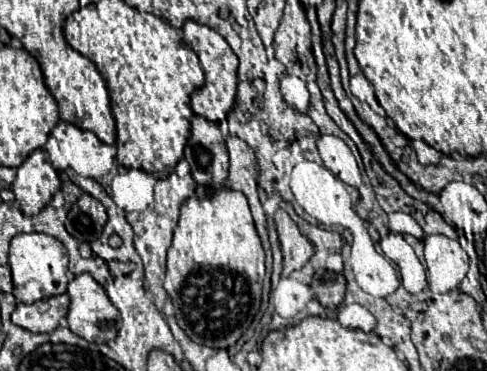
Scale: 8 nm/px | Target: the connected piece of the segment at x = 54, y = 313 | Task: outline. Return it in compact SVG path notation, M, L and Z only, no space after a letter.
M56 295L32 305L20 303L12 313L12 323L32 333L52 333L58 327L60 319L66 317L68 305L68 295Z

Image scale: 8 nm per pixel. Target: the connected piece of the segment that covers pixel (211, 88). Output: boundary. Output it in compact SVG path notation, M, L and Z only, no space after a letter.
M188 19L182 27L182 37L196 51L196 55L202 63L204 75L206 75L204 85L192 93L192 111L196 115L206 117L208 121L218 123L228 115L228 111L232 109L234 99L236 99L236 87L238 87L236 65L238 65L238 57L234 55L234 51L230 49L230 45L224 41L224 37L220 33L216 33L214 29L210 29L208 25L202 25L198 21Z

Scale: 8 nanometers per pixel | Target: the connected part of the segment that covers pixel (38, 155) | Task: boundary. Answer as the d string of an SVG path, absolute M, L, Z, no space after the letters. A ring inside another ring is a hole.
M36 149L16 173L12 191L24 215L40 213L60 189L60 177L50 163L46 149Z

